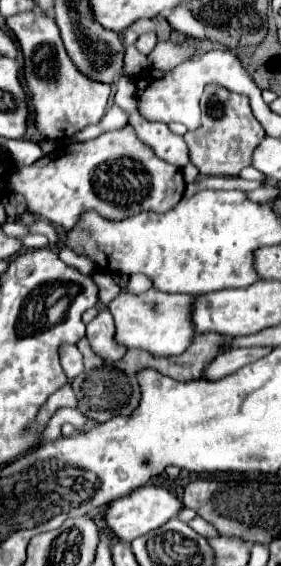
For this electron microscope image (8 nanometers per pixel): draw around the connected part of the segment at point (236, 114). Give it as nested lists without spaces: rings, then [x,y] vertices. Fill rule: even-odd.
[[[205,86],[201,98],[201,120],[201,128],[185,134],[191,162],[201,174],[237,176],[239,170],[251,164],[251,152],[265,138],[265,130],[253,116],[249,98],[245,98],[245,94],[233,94],[223,90],[223,86]]]

